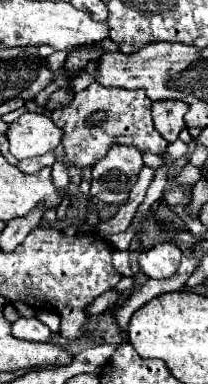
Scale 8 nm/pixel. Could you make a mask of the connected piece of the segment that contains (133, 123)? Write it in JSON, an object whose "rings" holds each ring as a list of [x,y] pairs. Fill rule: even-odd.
{"rings":[[[91,83],[87,89],[75,93],[69,105],[51,111],[51,119],[63,129],[65,157],[77,169],[93,167],[113,145],[129,145],[155,155],[165,153],[169,145],[153,127],[151,99],[147,99],[145,91],[111,89]]]}

